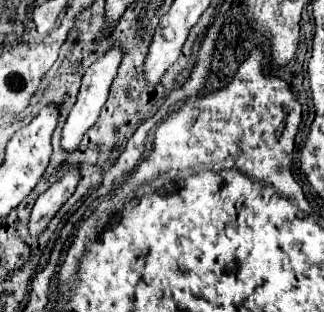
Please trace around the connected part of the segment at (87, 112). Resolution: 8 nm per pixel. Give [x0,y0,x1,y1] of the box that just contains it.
[60,46,122,154]

